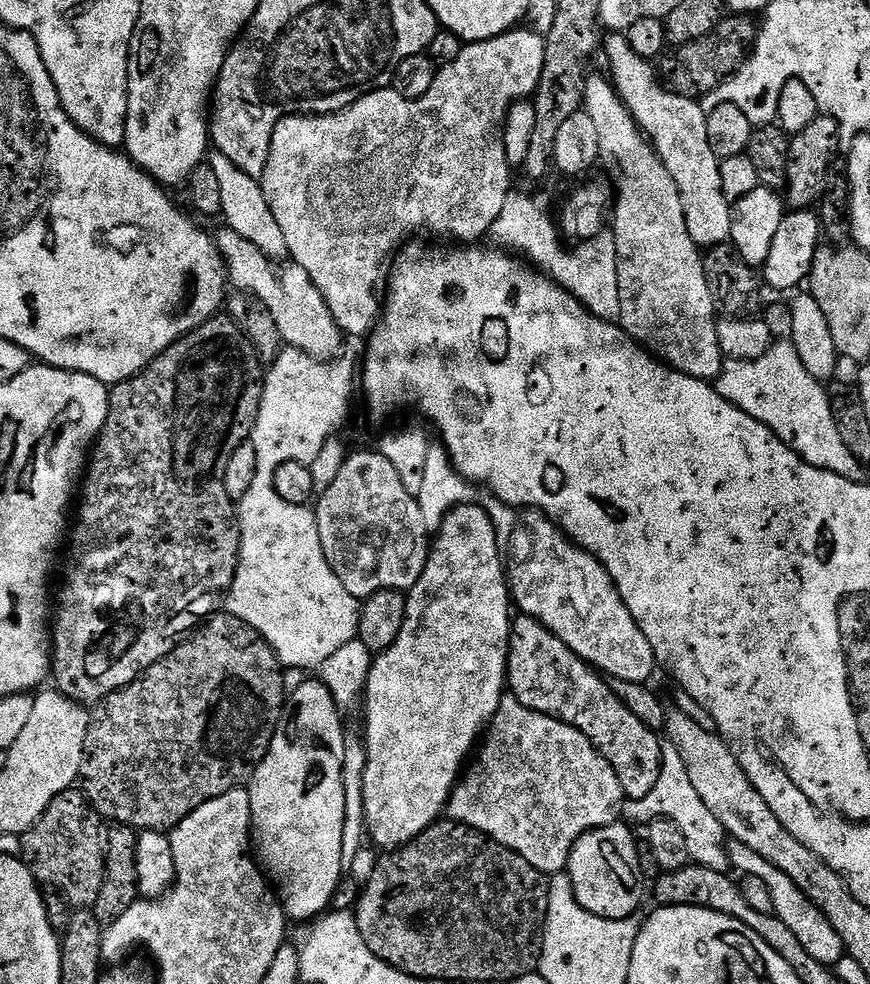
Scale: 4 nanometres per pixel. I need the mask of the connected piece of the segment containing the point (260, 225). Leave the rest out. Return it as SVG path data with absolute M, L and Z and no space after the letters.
M213 151L210 156L210 167L214 175L218 177L218 194L222 194L222 206L219 211L224 215L223 223L233 228L246 242L252 242L254 246L273 262L280 262L288 256L286 238L282 234L282 226L274 218L270 206L266 202L260 180L250 178L242 170L238 170L230 158L226 158L220 152Z

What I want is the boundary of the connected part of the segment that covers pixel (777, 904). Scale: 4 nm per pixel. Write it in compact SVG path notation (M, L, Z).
M729 839L727 845L728 864L736 867L737 873L762 878L762 882L766 882L766 886L770 886L770 895L774 897L775 919L780 919L788 927L788 932L792 935L789 937L795 943L800 944L802 950L806 954L810 954L810 958L814 958L818 963L836 966L846 953L842 938L838 938L838 930L834 930L834 926L830 926L826 914L822 914L822 910L818 910L818 906L814 906L814 902L810 902L810 898L806 898L806 894L802 894L802 890L798 890L798 886L794 886L794 882L790 882L790 878L786 878L786 874L782 874L782 870L778 870L778 866L774 866L774 862L766 862L766 858L762 858L762 854L754 854L754 850L750 850L750 846L737 840Z

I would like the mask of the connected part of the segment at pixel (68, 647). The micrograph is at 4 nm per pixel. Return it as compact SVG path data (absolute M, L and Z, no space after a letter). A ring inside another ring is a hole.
M220 319L207 320L201 328L170 345L139 376L124 380L109 391L108 417L91 453L90 463L82 480L82 491L78 496L78 507L74 512L74 527L70 532L72 565L68 568L68 581L60 592L60 605L57 608L55 605L54 608L54 627L50 632L51 671L54 673L54 680L56 676L55 687L74 701L99 702L105 696L134 682L150 666L157 664L164 656L169 656L174 647L173 642L187 637L197 625L207 621L219 609L216 607L225 603L232 590L240 561L240 522L237 505L226 494L226 465L238 446L249 443L264 397L264 380L256 347L244 337L235 319Z

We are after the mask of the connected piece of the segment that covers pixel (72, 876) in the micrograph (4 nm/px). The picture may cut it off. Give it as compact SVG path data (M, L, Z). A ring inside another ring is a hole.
M83 791L58 794L58 798L46 806L39 822L23 833L20 842L19 855L37 884L61 892L73 904L73 909L88 910L95 905L104 885L106 828L100 813L89 804Z

